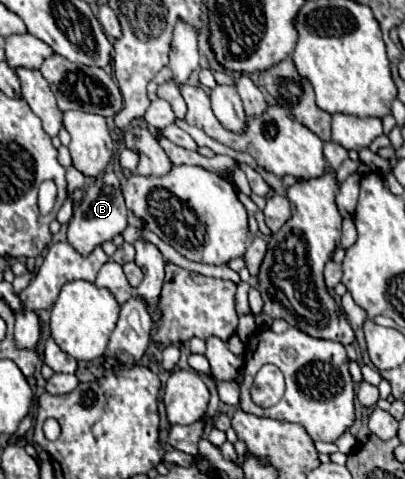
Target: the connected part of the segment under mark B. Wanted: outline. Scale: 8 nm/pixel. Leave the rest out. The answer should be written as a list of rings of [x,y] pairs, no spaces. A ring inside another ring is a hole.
[[[108,170],[102,176],[94,180],[94,186],[90,186],[82,198],[82,202],[74,208],[74,216],[68,224],[68,242],[78,250],[78,252],[92,252],[96,246],[100,246],[104,240],[112,240],[114,236],[122,234],[124,228],[128,226],[128,208],[124,204],[122,188],[120,188],[120,178]]]

